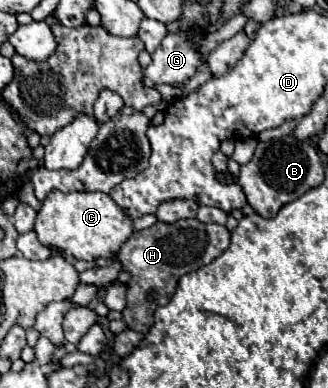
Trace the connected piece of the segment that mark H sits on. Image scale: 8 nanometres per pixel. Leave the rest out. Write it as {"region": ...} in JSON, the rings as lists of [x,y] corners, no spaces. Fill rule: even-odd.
{"region":[[[182,219],[182,221],[176,221],[174,225],[154,223],[150,229],[142,229],[142,231],[132,233],[132,237],[120,249],[122,269],[126,269],[126,271],[132,273],[132,281],[128,283],[128,295],[126,295],[128,305],[122,311],[122,315],[124,315],[122,319],[126,321],[126,325],[130,329],[134,329],[134,331],[148,333],[148,329],[154,323],[154,311],[160,305],[166,305],[170,301],[170,297],[174,295],[174,289],[176,289],[178,279],[184,273],[190,273],[190,271],[200,269],[200,267],[208,265],[210,261],[214,261],[222,251],[228,249],[228,245],[230,245],[230,231],[224,225],[216,225],[216,223],[206,225],[206,223],[200,223],[196,219]]]}

